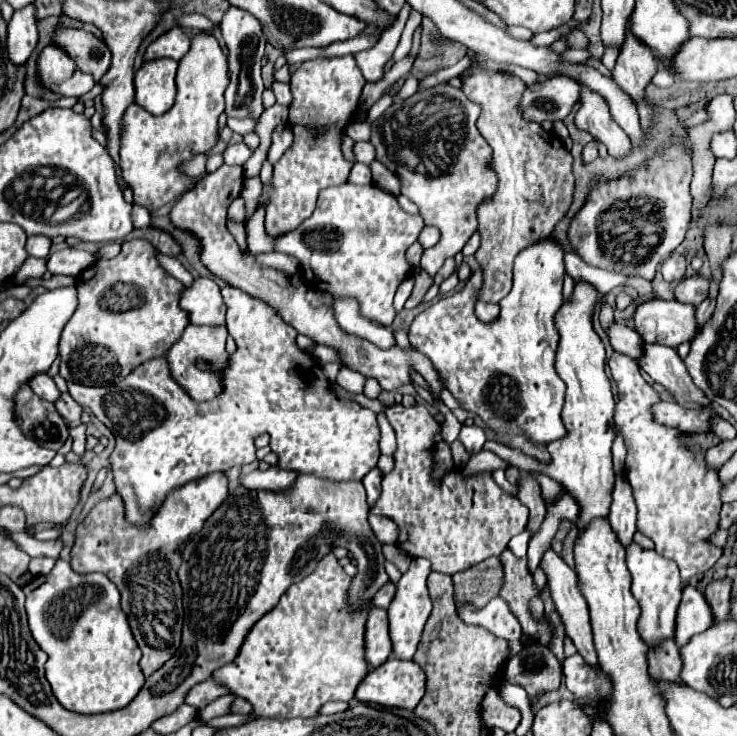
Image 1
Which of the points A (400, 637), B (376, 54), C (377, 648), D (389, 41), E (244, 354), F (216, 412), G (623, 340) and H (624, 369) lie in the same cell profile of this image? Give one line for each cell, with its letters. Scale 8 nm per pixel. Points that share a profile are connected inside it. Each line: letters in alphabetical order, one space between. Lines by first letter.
A
B D
C
E F
G
H

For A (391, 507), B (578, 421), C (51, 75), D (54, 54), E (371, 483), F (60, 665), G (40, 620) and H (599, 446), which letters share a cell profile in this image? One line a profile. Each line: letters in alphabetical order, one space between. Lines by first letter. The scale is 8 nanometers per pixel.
A
B H
C D
E
F G

